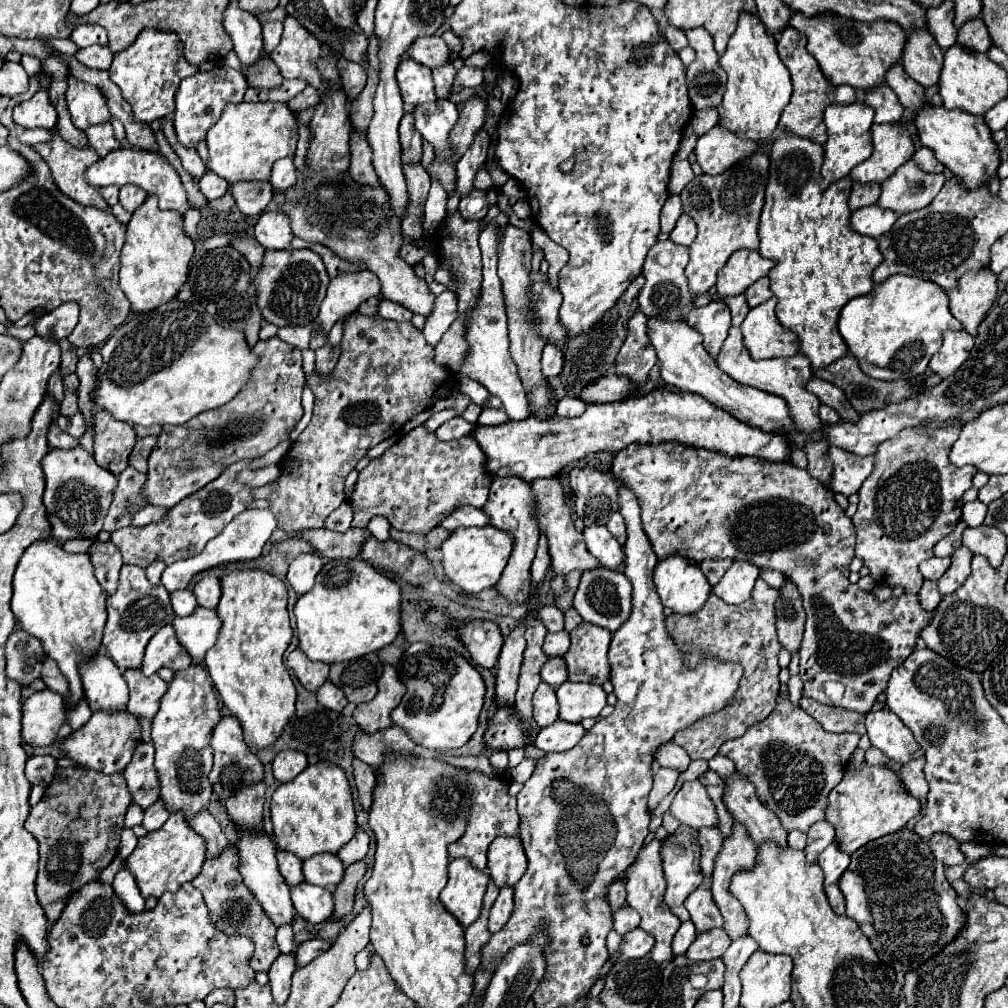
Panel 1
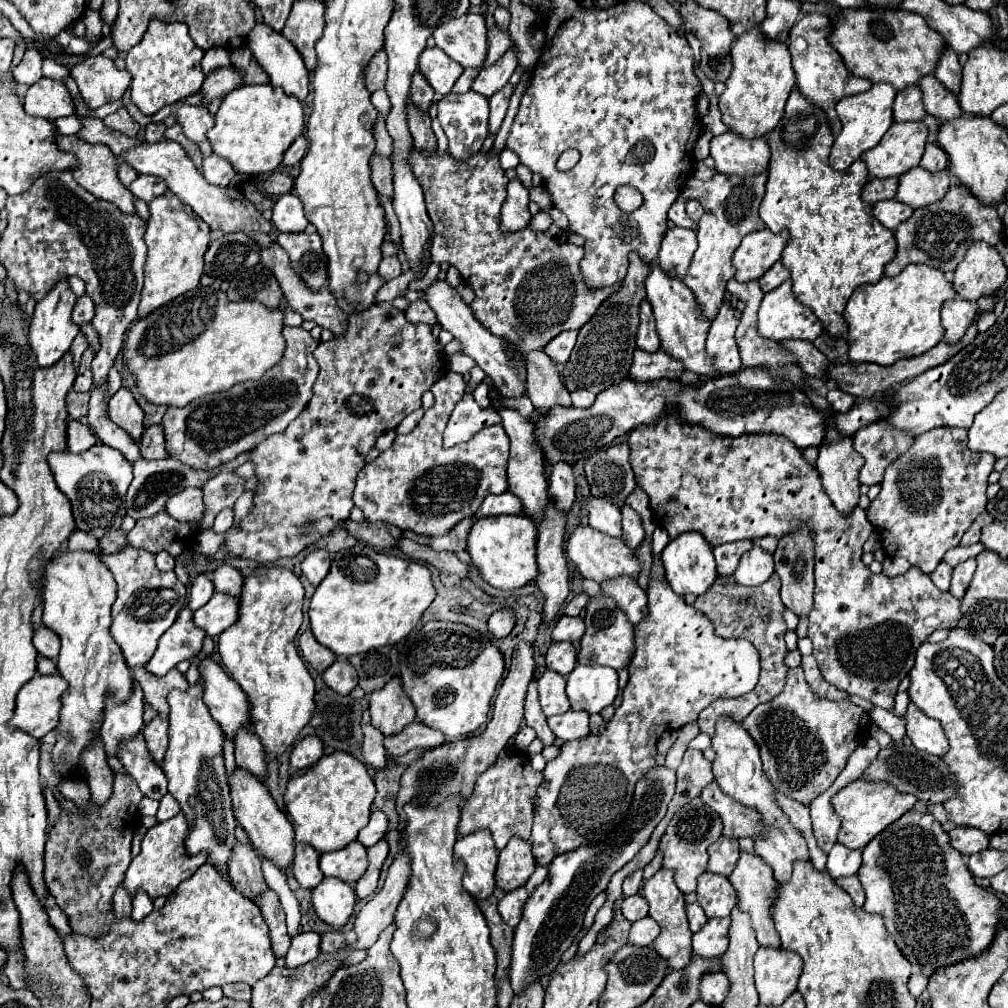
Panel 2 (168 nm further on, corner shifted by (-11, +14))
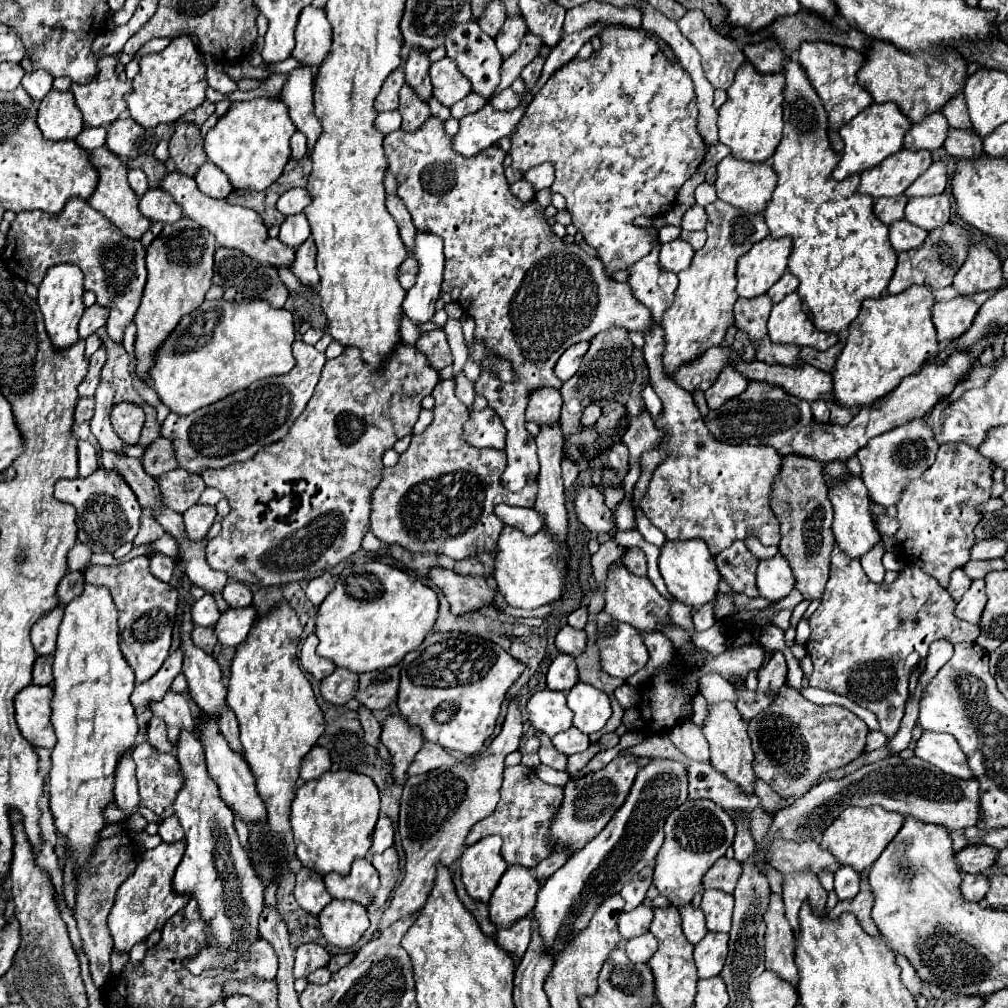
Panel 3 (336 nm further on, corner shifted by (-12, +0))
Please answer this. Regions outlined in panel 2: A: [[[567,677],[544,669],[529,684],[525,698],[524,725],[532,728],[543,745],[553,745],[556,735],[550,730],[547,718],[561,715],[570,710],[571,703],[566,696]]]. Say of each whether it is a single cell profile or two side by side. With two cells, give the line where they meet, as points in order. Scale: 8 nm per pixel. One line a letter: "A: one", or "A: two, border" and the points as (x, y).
A: two, border (536, 679), (538, 702), (542, 712), (547, 717)

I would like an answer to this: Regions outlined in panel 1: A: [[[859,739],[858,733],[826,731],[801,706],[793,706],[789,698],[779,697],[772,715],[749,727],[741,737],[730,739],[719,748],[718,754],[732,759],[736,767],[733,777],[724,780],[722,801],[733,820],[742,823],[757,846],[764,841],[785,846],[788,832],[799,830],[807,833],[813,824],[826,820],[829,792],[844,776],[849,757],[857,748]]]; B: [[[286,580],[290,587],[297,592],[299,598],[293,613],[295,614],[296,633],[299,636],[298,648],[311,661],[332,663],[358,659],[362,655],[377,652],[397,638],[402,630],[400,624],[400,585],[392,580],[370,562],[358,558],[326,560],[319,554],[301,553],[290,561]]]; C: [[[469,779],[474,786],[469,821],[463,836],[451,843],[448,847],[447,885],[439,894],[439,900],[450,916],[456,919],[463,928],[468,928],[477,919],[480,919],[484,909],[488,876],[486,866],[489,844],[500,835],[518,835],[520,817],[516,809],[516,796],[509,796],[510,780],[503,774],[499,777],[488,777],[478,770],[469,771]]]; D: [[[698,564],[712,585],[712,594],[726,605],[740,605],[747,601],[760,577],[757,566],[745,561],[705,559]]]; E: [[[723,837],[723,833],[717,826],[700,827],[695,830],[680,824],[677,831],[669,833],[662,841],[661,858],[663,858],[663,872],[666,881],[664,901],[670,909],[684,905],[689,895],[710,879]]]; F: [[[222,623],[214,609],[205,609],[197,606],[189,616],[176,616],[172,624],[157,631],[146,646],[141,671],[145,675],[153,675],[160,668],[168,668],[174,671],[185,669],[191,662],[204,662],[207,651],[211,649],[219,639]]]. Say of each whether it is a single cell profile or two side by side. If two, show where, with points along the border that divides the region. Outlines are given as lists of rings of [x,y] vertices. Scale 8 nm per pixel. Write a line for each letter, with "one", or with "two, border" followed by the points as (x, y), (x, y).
A: two, border (735, 773), (742, 775), (752, 785), (756, 797), (776, 816), (781, 826), (787, 832)
B: two, border (323, 559), (323, 564), (315, 575), (311, 588), (299, 596)
C: two, border (450, 860), (464, 857), (473, 866), (485, 871)
D: two, border (733, 560), (723, 574), (712, 586)
E: two, border (697, 830), (696, 842), (700, 849), (699, 866), (702, 874), (707, 879)
F: two, border (172, 624), (176, 639), (186, 650), (192, 661)

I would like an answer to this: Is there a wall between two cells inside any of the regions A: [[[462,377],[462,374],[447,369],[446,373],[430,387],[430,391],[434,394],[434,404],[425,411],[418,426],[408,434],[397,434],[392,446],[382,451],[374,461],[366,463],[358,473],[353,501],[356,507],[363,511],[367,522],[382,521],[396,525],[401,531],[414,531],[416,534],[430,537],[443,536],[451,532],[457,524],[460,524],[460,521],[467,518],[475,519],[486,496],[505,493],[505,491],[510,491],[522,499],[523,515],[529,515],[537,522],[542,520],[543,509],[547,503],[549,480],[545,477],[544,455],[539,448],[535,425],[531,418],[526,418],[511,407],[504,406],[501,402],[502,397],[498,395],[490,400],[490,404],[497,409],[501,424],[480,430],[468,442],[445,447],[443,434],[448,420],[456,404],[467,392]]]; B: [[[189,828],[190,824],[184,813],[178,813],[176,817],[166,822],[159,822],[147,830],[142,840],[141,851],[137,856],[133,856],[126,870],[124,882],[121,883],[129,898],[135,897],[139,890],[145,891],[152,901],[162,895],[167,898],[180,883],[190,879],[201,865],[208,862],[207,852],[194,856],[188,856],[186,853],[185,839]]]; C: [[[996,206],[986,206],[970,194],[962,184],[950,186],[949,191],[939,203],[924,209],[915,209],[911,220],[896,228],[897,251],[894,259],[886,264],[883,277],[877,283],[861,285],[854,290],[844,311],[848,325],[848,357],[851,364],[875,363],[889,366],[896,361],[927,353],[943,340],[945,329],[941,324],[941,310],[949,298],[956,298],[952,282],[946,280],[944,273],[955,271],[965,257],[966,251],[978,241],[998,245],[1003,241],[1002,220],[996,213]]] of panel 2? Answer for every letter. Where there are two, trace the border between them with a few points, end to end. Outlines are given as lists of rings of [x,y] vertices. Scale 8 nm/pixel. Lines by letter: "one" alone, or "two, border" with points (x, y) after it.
A: two, border (501, 423), (509, 441), (506, 463), (508, 490)
B: one
C: two, border (944, 272), (924, 263), (911, 263), (904, 266), (895, 275), (883, 276)

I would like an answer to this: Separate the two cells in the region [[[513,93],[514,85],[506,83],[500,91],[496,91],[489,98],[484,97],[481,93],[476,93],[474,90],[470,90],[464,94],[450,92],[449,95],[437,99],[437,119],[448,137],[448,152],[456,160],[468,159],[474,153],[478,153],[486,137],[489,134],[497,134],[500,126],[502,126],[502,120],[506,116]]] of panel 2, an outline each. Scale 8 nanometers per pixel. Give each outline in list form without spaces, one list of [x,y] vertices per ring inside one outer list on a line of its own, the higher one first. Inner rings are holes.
[[[506,83],[506,85],[504,85],[500,91],[496,91],[496,93],[492,94],[492,97],[489,97],[489,134],[497,134],[497,131],[500,130],[502,120],[504,119],[504,116],[506,116],[513,93],[514,85]]]
[[[474,90],[464,94],[450,92],[449,95],[437,99],[437,109],[437,119],[448,137],[448,152],[456,160],[468,159],[474,153],[478,153],[489,135],[489,98],[484,97],[481,93],[476,93]]]

